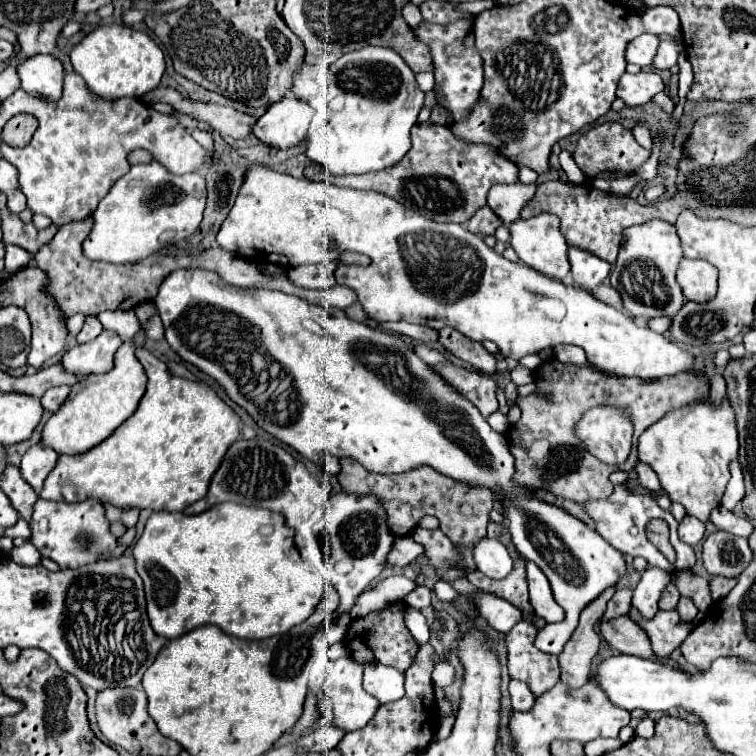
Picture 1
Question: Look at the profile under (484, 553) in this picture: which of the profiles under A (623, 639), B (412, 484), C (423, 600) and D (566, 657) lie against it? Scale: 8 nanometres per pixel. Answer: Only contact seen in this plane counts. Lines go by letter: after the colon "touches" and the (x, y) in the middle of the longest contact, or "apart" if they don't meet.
A: apart
B: touches (478, 541)
C: apart
D: apart

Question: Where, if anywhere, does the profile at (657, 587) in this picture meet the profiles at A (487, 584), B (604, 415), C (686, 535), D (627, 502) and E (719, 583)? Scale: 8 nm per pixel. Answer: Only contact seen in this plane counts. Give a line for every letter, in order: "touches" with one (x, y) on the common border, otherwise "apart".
A: apart
B: apart
C: apart
D: touches (661, 568)
E: apart

